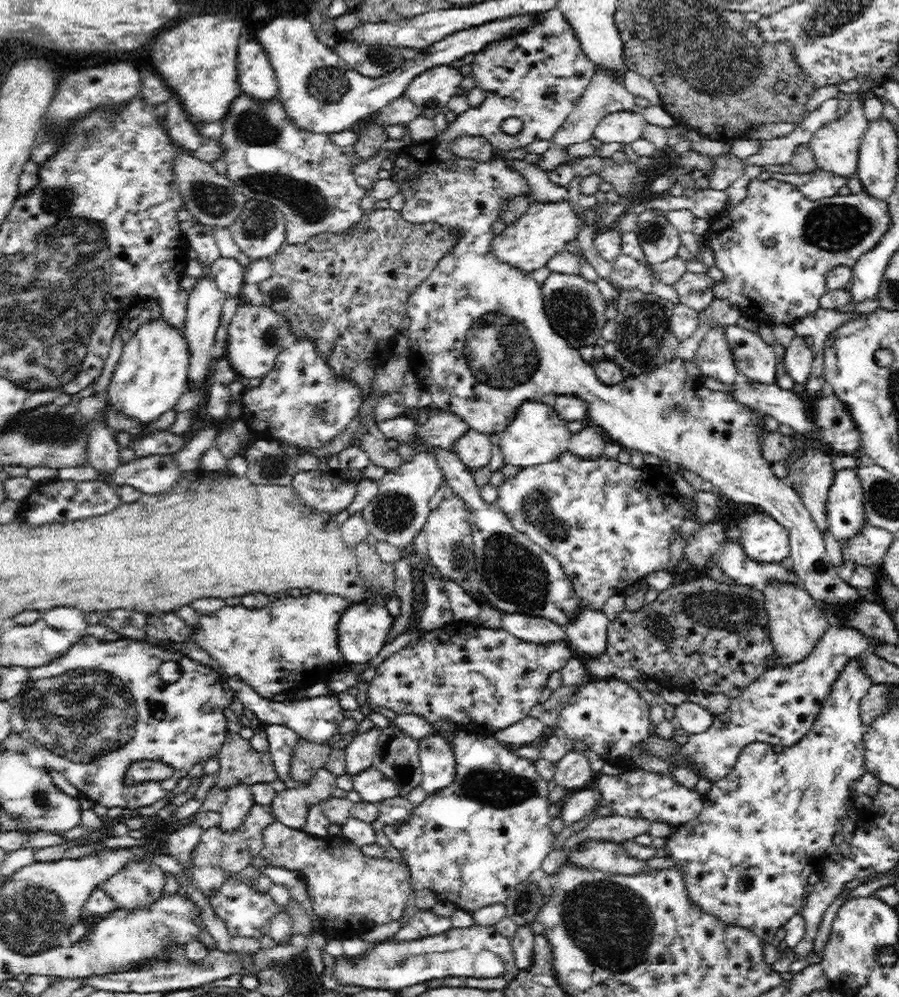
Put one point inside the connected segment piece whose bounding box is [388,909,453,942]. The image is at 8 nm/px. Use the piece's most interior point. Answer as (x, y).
(422, 923)

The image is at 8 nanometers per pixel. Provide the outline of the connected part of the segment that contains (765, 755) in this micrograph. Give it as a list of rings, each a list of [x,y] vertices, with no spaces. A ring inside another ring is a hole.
[[[858,657],[850,660],[847,666],[844,666],[844,670],[838,674],[838,678],[836,678],[836,682],[832,686],[831,693],[822,702],[822,709],[820,709],[818,717],[816,717],[812,728],[808,730],[802,740],[796,742],[794,746],[779,748],[777,753],[772,751],[774,748],[768,743],[750,743],[748,746],[745,746],[742,753],[740,753],[739,762],[731,770],[730,774],[727,774],[724,778],[720,778],[719,781],[712,782],[711,789],[703,795],[704,806],[700,814],[694,820],[676,826],[675,833],[667,838],[665,848],[668,849],[668,858],[674,860],[674,864],[680,868],[683,874],[685,888],[688,891],[689,902],[693,902],[693,906],[696,906],[696,909],[709,914],[709,916],[719,918],[721,922],[725,922],[729,926],[750,928],[751,932],[756,934],[761,940],[761,944],[774,942],[776,932],[782,926],[786,926],[786,922],[789,922],[790,918],[795,916],[796,912],[800,910],[800,906],[804,904],[804,899],[806,898],[804,888],[808,886],[808,876],[812,872],[816,873],[820,871],[824,861],[830,858],[830,855],[826,853],[826,849],[832,845],[834,835],[842,832],[840,820],[846,816],[848,810],[846,806],[853,799],[851,786],[856,779],[859,779],[867,771],[863,740],[868,726],[861,719],[859,706],[872,685],[873,682],[865,673],[865,670],[861,668]]]

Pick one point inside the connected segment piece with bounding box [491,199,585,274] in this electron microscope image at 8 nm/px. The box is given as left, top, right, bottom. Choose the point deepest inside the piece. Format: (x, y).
(527, 244)

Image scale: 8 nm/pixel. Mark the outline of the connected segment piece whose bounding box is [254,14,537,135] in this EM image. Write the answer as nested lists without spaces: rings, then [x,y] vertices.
[[[304,14],[270,18],[262,24],[262,28],[258,28],[254,37],[271,60],[279,83],[277,98],[293,124],[305,132],[332,135],[354,130],[366,120],[369,121],[370,116],[376,116],[380,109],[395,101],[400,94],[405,94],[405,90],[420,74],[452,65],[458,58],[464,58],[467,54],[476,55],[488,50],[493,43],[514,39],[536,26],[537,16],[524,14],[460,30],[422,50],[415,60],[402,62],[396,70],[380,75],[380,78],[356,73],[334,50],[318,42],[312,23]]]

